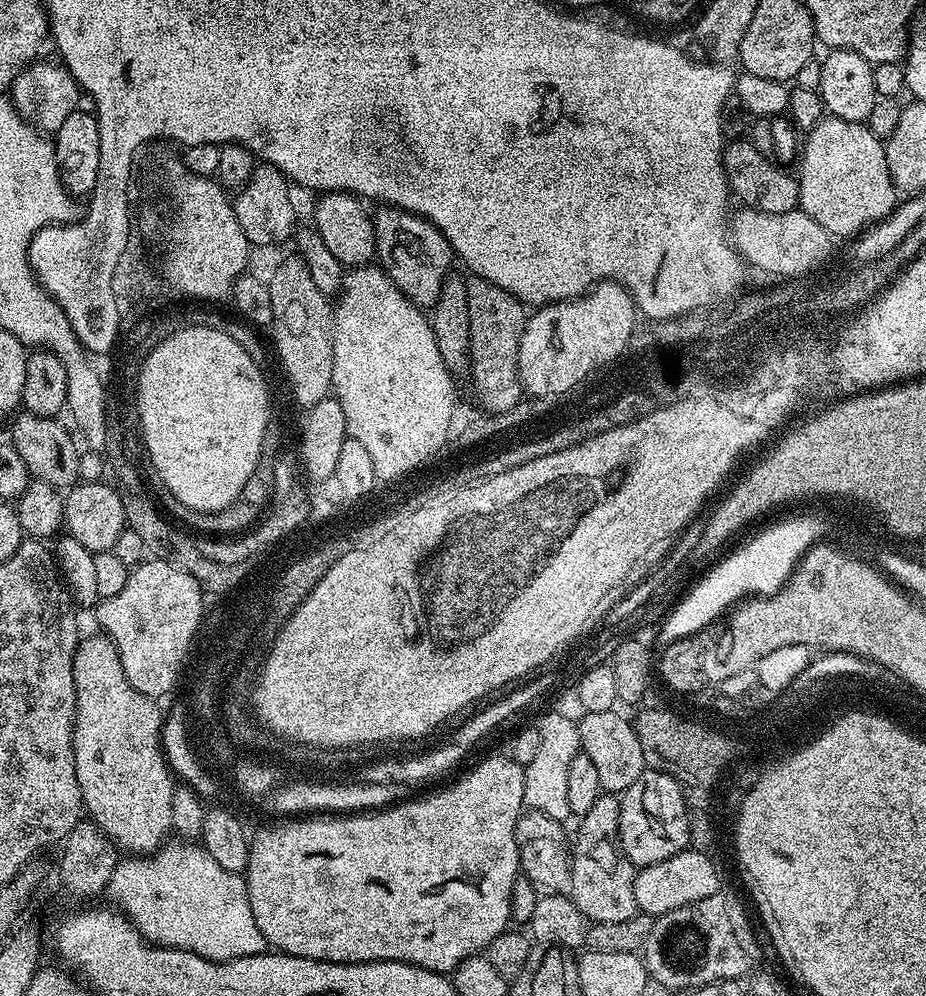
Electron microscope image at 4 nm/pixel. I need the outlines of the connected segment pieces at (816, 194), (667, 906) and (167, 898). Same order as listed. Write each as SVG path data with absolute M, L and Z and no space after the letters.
M825 115L807 133L808 141L804 144L804 153L800 156L800 203L799 211L804 212L814 222L818 222L833 237L855 237L864 232L871 224L886 219L898 204L896 185L892 182L892 175L886 166L884 153L885 141L879 140L870 131L867 123L846 122L837 116Z
M685 850L674 854L674 858L666 858L666 862L654 862L639 869L634 878L634 902L637 909L643 915L655 918L670 914L670 910L678 910L678 906L693 904L721 891L720 876L710 857L708 852Z
M165 842L151 854L136 854L131 858L121 859L116 865L114 874L110 878L106 892L112 895L111 903L115 905L119 911L131 920L141 936L153 946L162 948L177 948L178 950L186 950L193 952L199 956L205 956L207 960L233 960L234 958L242 958L243 956L257 956L258 953L265 951L269 947L266 938L262 938L262 930L258 930L258 922L254 922L254 910L250 910L250 898L248 897L248 885L244 883L244 877L241 873L231 872L230 870L222 870L222 866L218 866L218 862L214 862L214 858L210 858L210 854L206 849L196 842L178 842L180 844L172 844L173 842Z

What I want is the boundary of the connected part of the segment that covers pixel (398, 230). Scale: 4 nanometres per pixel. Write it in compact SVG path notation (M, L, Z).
M380 206L375 209L372 225L376 231L376 254L379 267L384 269L406 294L406 298L421 310L431 309L436 303L444 281L450 275L448 267L454 264L454 253L450 242L424 216L416 216L401 208Z

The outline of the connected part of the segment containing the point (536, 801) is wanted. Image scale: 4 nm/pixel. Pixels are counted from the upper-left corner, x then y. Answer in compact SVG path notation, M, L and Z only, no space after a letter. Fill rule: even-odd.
M548 712L540 721L535 725L538 730L538 754L534 757L534 762L524 765L524 803L529 809L541 812L548 818L554 820L559 820L561 822L567 821L569 817L572 816L572 811L570 810L570 785L567 784L567 780L570 779L570 762L574 762L574 758L578 755L580 751L580 726L575 719L571 720L564 712Z

